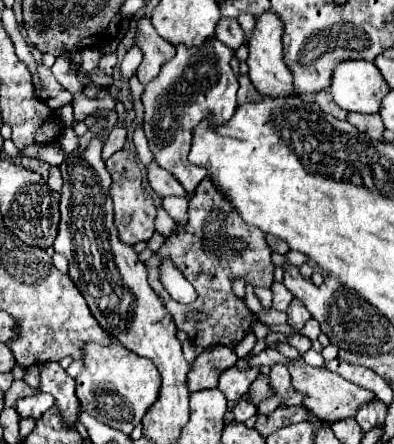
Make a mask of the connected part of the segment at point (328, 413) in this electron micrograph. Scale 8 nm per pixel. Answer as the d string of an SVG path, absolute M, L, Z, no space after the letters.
M302 358L300 360L292 360L292 364L288 366L290 374L292 374L292 386L294 390L298 392L304 392L308 394L308 398L304 400L304 406L310 408L310 412L322 420L322 422L328 422L328 424L334 424L338 420L344 420L344 418L354 418L356 416L356 410L368 402L374 400L374 394L370 390L364 390L356 384L352 384L350 380L338 376L336 372L330 372L326 368L312 368L308 366Z

